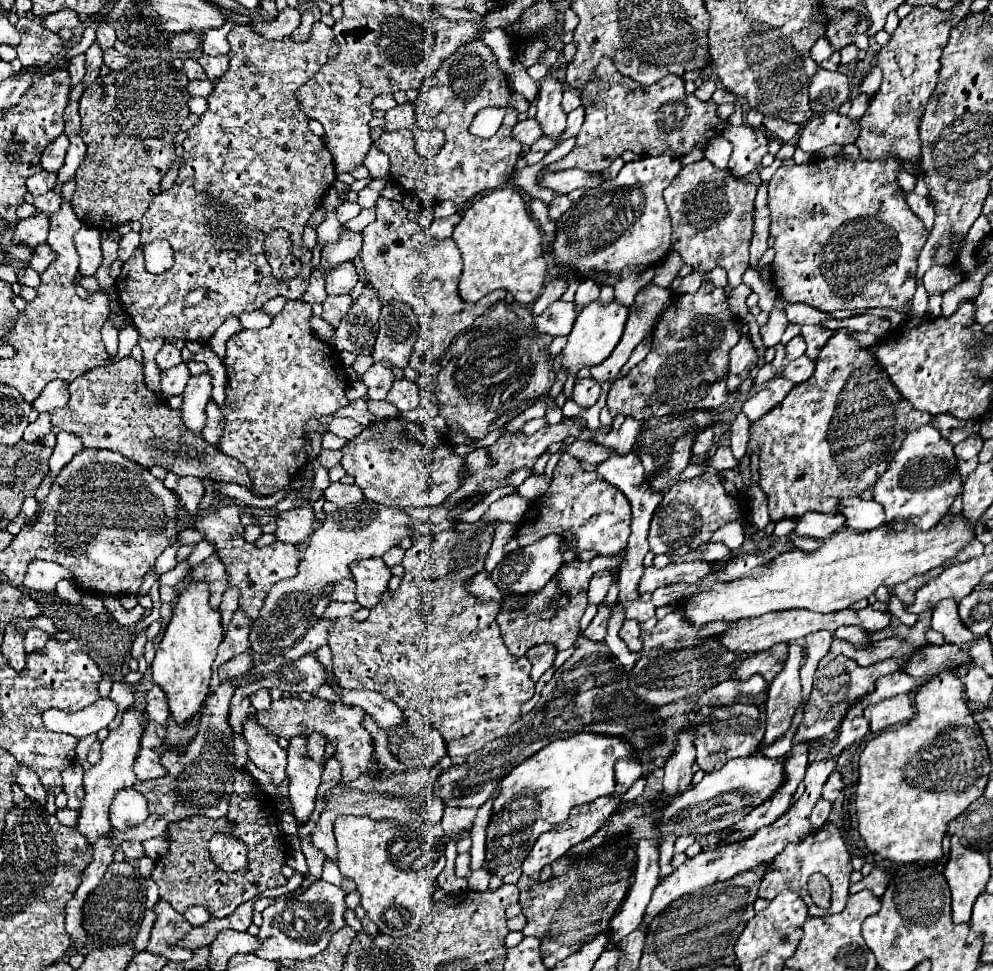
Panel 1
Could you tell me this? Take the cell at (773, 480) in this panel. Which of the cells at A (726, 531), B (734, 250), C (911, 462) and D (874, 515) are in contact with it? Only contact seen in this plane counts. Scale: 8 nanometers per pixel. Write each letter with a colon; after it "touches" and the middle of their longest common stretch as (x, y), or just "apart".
A: apart
B: apart
C: touches (904, 439)
D: touches (845, 499)

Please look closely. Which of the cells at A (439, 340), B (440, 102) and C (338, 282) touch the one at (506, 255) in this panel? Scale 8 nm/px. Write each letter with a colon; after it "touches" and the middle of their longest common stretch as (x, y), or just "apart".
A: touches (460, 274)
B: touches (485, 192)
C: apart

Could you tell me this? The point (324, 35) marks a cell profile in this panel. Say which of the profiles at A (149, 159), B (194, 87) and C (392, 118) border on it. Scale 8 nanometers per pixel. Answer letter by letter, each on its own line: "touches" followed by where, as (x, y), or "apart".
A: touches (149, 205)
B: touches (212, 89)
C: apart

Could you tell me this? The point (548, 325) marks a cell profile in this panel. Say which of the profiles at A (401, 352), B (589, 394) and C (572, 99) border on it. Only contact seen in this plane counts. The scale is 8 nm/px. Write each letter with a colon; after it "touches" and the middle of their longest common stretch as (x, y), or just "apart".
A: apart
B: apart
C: apart

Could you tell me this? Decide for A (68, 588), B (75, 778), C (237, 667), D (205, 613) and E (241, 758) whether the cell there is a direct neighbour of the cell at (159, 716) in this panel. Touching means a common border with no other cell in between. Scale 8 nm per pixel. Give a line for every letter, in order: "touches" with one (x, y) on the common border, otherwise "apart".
A: apart
B: apart
C: apart
D: touches (166, 698)
E: apart

